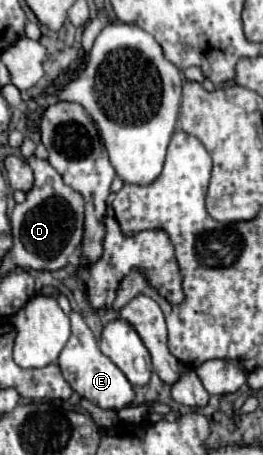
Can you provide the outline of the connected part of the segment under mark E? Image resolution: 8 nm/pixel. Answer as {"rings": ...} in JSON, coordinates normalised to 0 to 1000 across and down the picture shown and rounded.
{"rings":[[[266,686],[266,703],[274,703],[274,738],[259,747],[259,756],[243,760],[221,804],[236,813],[243,835],[259,835],[259,844],[312,870],[335,875],[342,884],[357,884],[380,897],[418,897],[418,901],[456,901],[487,888],[502,888],[502,879],[517,875],[510,848],[494,848],[487,831],[464,822],[464,813],[380,774],[373,752],[350,738],[350,725],[327,716],[319,699],[297,686]]]}

